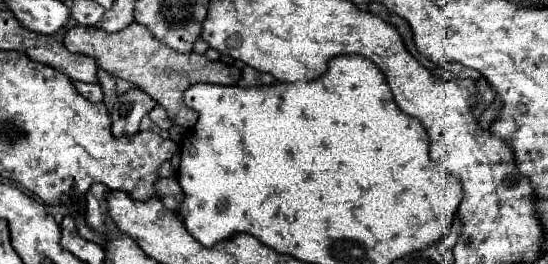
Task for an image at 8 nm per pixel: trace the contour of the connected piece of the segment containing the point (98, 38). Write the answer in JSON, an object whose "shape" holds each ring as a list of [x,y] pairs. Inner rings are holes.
{"shape":[[[132,23],[124,27],[118,33],[106,33],[96,27],[84,27],[76,25],[66,31],[62,39],[64,47],[74,53],[90,55],[98,61],[100,69],[130,81],[132,85],[140,87],[144,93],[148,93],[158,105],[162,105],[168,113],[168,119],[184,129],[190,129],[196,123],[196,113],[188,109],[182,101],[182,93],[194,85],[194,83],[216,83],[216,85],[236,85],[240,79],[240,69],[236,65],[226,65],[222,61],[210,61],[206,55],[198,53],[176,53],[156,41],[152,33],[140,25]]]}

